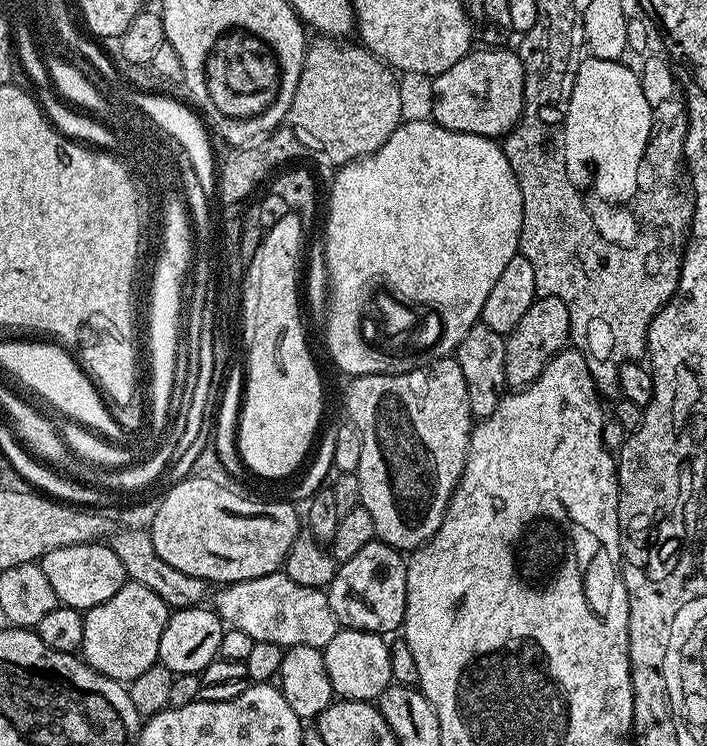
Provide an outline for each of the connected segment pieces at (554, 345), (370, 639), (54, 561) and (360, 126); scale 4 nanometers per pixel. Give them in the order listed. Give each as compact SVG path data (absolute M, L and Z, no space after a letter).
M553 294L543 296L541 295L532 301L526 314L522 314L522 320L518 322L518 326L514 326L514 330L507 333L504 341L504 349L506 350L504 378L516 390L532 384L540 376L545 366L557 354L565 351L570 340L570 320L566 305Z
M344 628L337 631L336 636L330 638L328 645L322 649L326 662L326 674L332 683L333 693L346 700L379 701L380 695L393 683L388 645L389 641L383 635L374 632L359 632L356 628Z
M107 543L71 544L58 550L50 550L40 557L42 574L50 581L57 601L66 608L87 610L114 598L126 583L122 558L108 548Z
M328 34L316 39L320 40L313 44L311 41L305 47L298 86L288 107L287 119L309 149L317 148L326 159L333 160L336 166L343 166L359 160L369 152L376 152L382 142L386 142L386 138L390 138L390 134L394 134L394 130L401 124L400 81L393 69L359 43L347 44L344 41L347 39L333 38Z

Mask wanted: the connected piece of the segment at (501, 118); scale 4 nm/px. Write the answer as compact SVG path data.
M484 48L481 52L469 51L450 70L438 74L432 80L435 102L432 103L433 113L444 111L442 123L444 127L455 132L465 132L475 136L504 138L517 124L521 123L524 114L524 66L515 51L504 48Z

